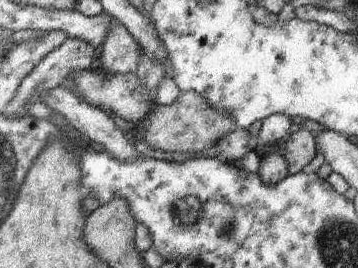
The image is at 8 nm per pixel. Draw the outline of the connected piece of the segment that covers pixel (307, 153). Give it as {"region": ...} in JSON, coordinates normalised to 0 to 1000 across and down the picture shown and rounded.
{"region":[[[835,481],[802,507],[793,593],[804,619],[804,649],[821,653],[846,634],[885,582],[883,507],[855,481]]]}

